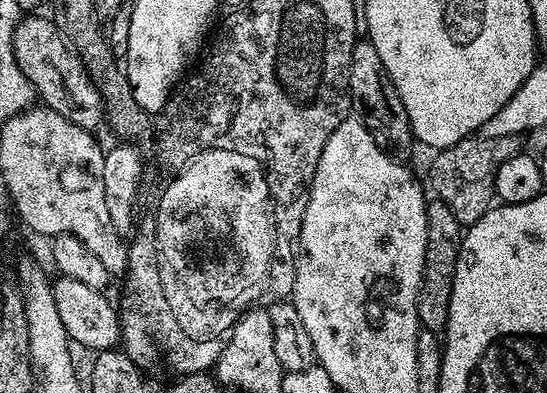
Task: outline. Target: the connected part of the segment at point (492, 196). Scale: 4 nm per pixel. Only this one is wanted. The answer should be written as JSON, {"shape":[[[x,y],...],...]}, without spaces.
{"shape":[[[476,134],[448,148],[440,148],[434,153],[435,161],[431,164],[431,188],[435,191],[434,195],[449,206],[459,224],[462,226],[476,224],[493,207],[493,201],[496,199],[495,175],[497,170],[501,166],[501,162],[520,155],[519,143],[521,140],[517,136],[489,138],[482,134]]]}

